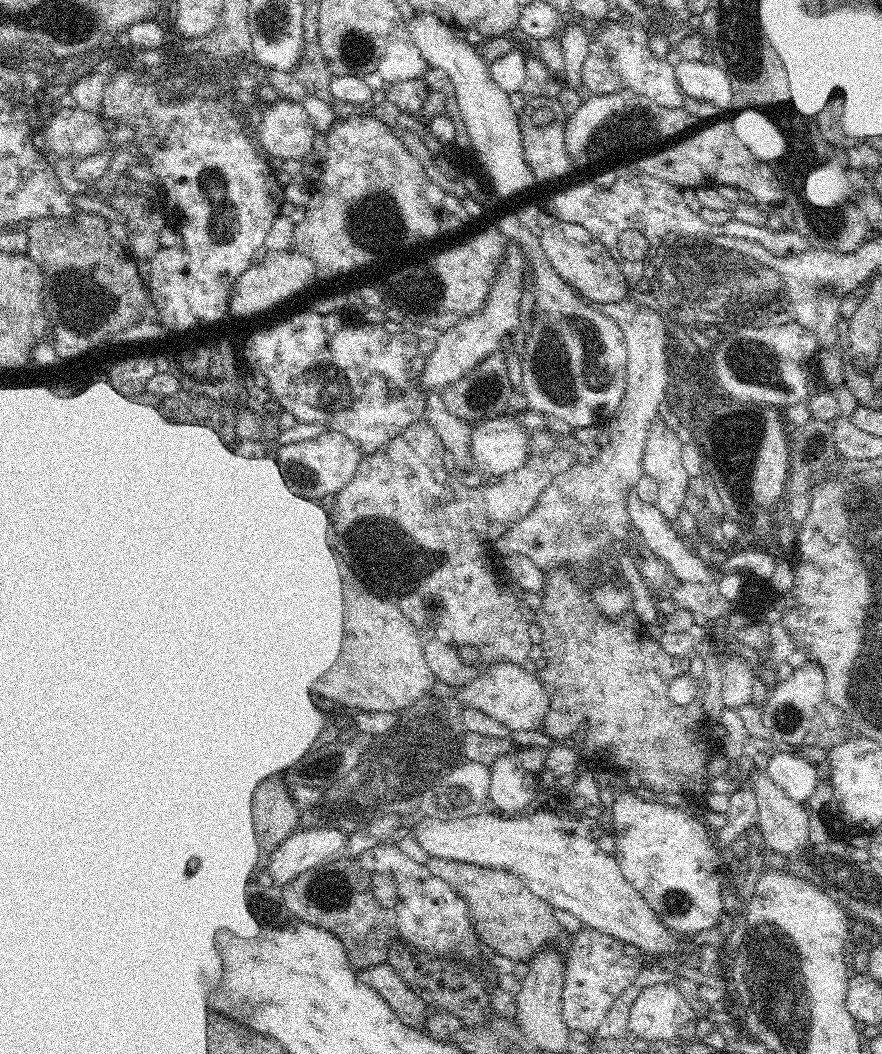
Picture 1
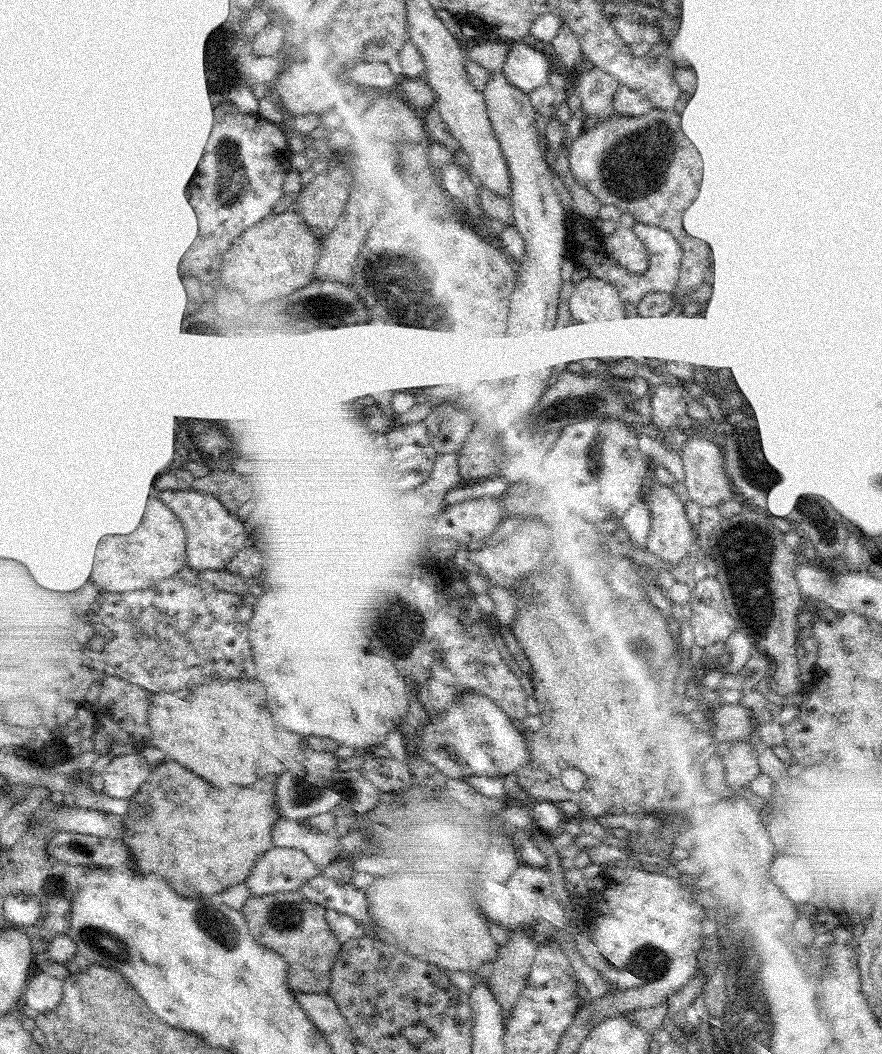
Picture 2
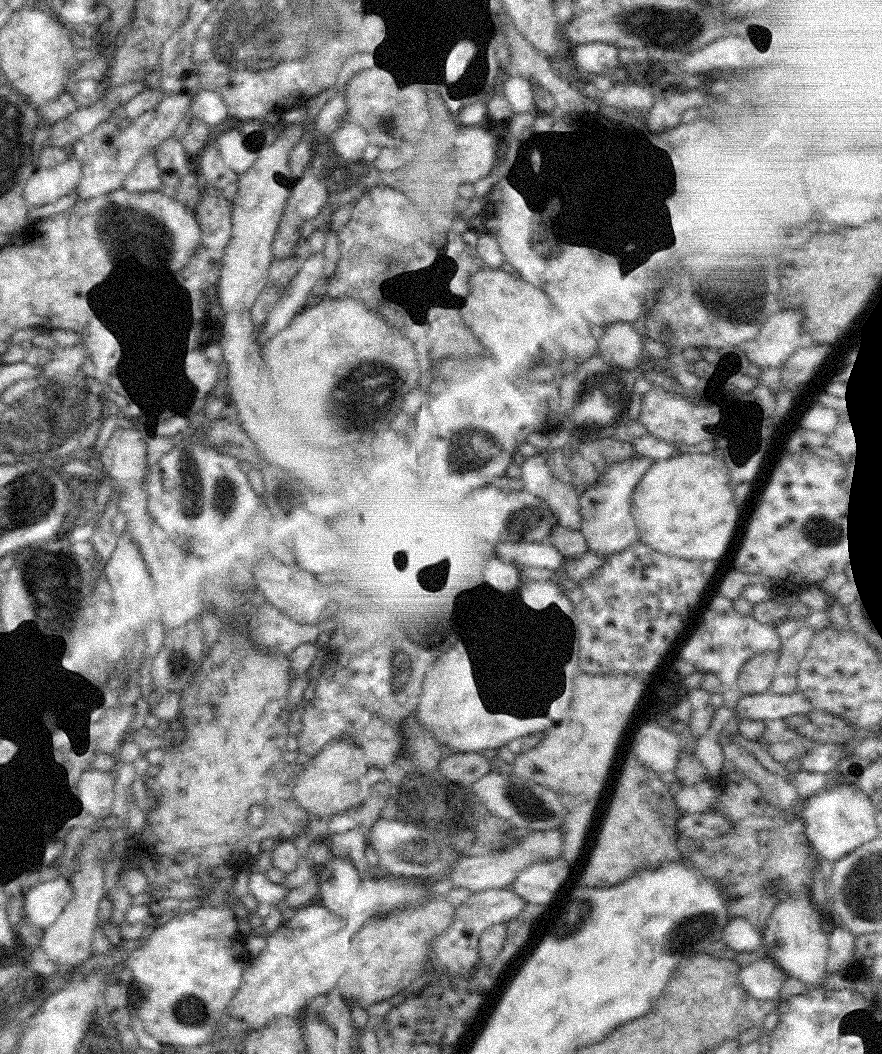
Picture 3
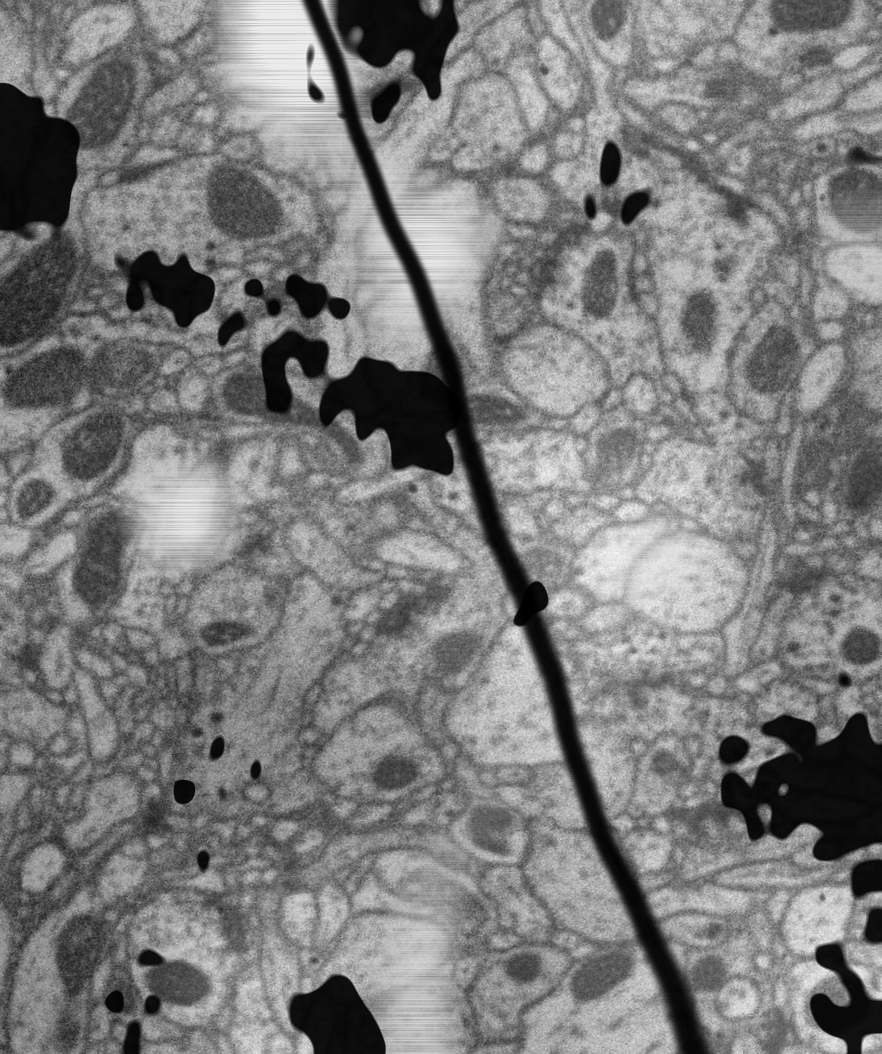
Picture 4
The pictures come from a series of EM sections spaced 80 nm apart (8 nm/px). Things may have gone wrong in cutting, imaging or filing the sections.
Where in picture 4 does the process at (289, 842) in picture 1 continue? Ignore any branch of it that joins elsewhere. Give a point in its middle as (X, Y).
(520, 912)

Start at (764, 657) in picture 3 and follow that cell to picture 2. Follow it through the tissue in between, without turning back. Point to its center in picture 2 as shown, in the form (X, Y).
(22, 713)

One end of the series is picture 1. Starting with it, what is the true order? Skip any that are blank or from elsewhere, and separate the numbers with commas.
1, 3, 2, 4

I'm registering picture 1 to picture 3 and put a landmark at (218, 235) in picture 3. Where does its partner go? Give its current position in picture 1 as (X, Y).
(541, 155)

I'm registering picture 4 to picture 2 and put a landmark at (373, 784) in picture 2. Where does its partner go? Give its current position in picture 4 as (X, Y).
(466, 815)

